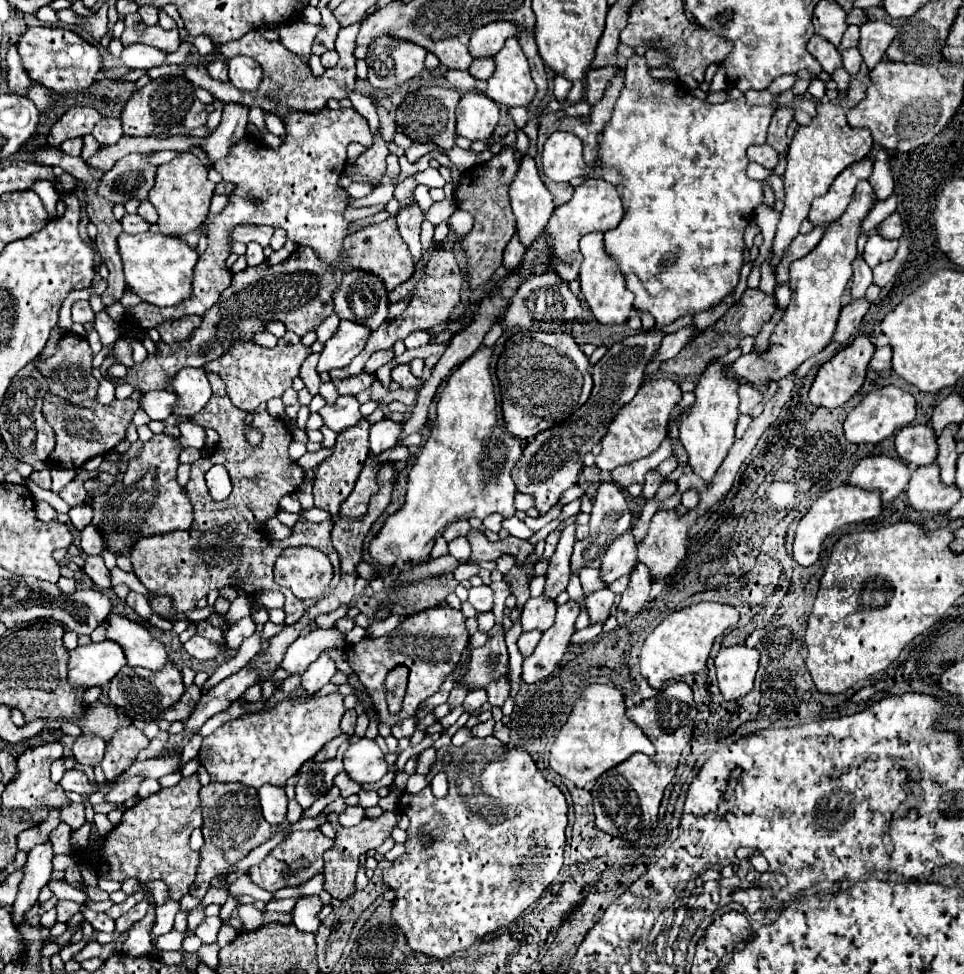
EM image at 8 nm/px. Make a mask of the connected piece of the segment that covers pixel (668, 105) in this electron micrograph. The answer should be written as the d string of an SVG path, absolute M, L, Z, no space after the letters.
M633 54L625 68L625 86L599 138L597 158L601 164L585 164L582 142L577 136L553 132L543 148L543 170L545 176L555 182L569 182L577 176L601 176L617 186L625 216L617 228L605 234L605 248L619 262L627 288L635 294L633 306L649 312L655 318L655 326L663 328L683 314L697 314L717 306L735 290L745 262L743 232L753 210L763 202L763 182L751 180L745 174L745 150L753 144L765 144L775 108L749 106L745 98L709 104L707 100L695 98L677 82L653 78L645 56Z

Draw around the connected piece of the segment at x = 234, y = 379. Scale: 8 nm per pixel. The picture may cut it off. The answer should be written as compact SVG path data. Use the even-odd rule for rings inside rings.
M287 332L277 340L275 348L259 348L253 342L235 342L229 352L219 356L219 360L207 362L203 370L219 374L227 384L227 396L241 410L255 410L261 402L271 398L281 398L281 394L293 384L293 378L299 376L299 368L303 360L311 354L311 348L301 342L301 338L293 332Z

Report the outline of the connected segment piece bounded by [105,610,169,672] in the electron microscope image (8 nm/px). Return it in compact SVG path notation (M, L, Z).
M111 610L111 616L107 616L105 624L107 624L105 638L121 644L127 656L127 664L157 672L169 662L165 646L157 638L153 638L149 630L143 628L141 624L131 622L123 614L117 614L115 610Z

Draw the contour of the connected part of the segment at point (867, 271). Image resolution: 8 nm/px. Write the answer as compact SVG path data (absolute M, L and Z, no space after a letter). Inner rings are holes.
M855 258L855 262L853 262L853 286L851 286L851 300L849 302L863 298L867 288L871 286L871 280L873 280L871 268L865 264L863 258Z

